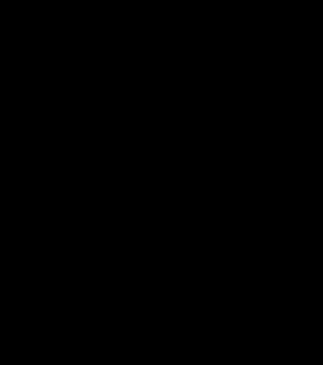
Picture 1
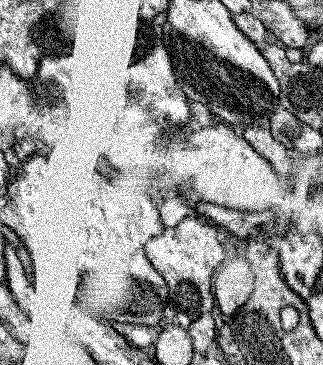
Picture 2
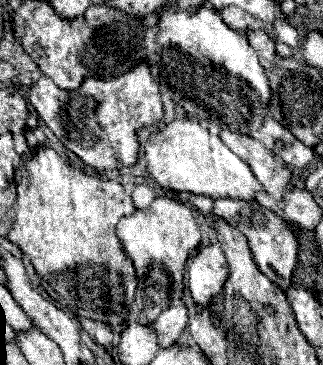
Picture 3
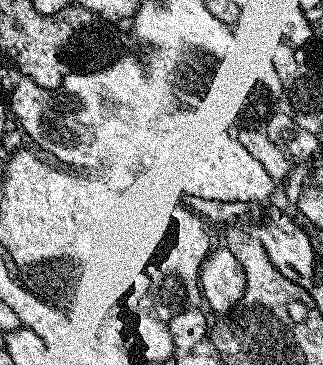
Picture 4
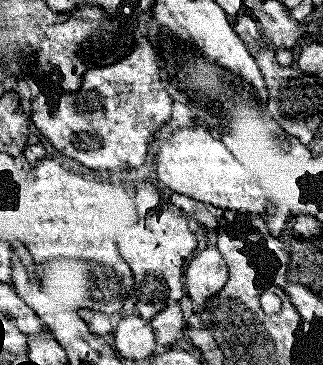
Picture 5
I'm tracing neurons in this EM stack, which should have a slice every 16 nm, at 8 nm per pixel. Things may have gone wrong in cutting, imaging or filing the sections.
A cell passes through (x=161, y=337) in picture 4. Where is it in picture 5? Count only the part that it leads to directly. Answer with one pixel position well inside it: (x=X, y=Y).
(x=135, y=339)

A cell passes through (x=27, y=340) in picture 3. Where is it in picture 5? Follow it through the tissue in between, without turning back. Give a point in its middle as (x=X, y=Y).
(x=47, y=356)

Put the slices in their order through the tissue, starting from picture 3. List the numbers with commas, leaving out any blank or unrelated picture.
3, 4, 2, 5

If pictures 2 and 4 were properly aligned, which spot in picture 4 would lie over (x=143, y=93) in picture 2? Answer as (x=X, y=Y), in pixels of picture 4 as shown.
(x=119, y=103)

